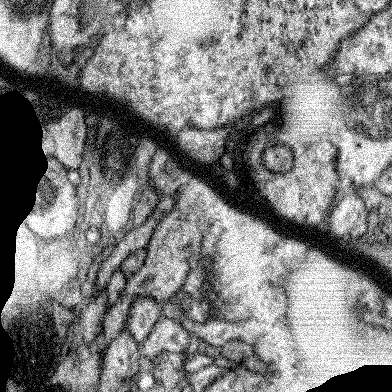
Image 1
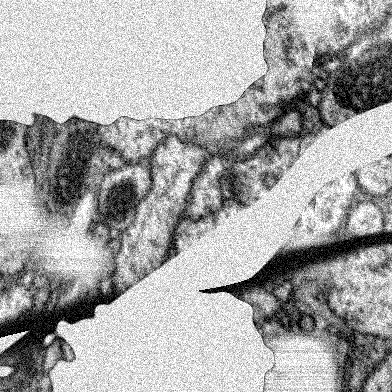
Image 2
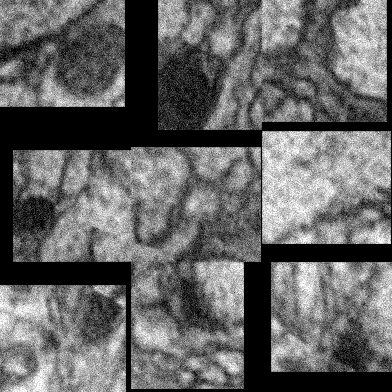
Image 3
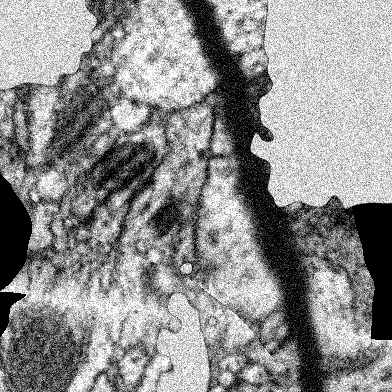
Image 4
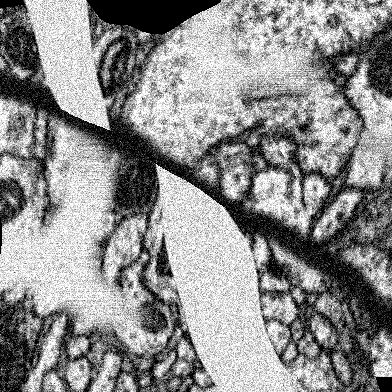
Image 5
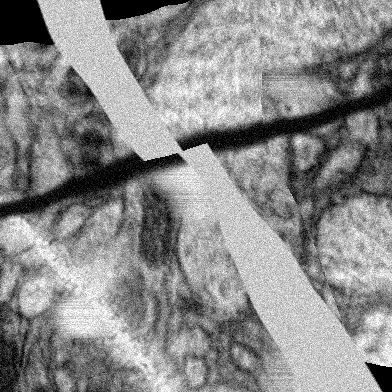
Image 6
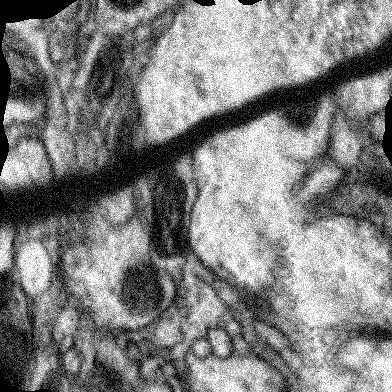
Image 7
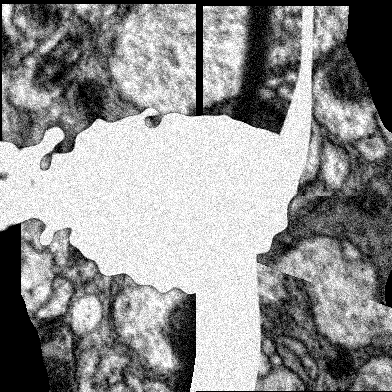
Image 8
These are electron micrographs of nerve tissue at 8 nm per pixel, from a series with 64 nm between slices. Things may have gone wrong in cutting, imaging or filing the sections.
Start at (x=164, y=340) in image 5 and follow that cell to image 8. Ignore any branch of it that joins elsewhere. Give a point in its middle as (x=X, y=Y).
(x=164, y=319)

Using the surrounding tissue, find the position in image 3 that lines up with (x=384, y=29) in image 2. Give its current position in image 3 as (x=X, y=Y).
(x=101, y=8)

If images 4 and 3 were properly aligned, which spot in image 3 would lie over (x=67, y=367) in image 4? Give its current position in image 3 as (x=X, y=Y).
(x=200, y=108)

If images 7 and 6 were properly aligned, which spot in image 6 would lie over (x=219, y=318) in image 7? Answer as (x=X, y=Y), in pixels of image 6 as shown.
(x=197, y=347)

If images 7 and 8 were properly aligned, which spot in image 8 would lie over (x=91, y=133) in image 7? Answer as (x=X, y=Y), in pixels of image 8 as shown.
(x=47, y=86)

